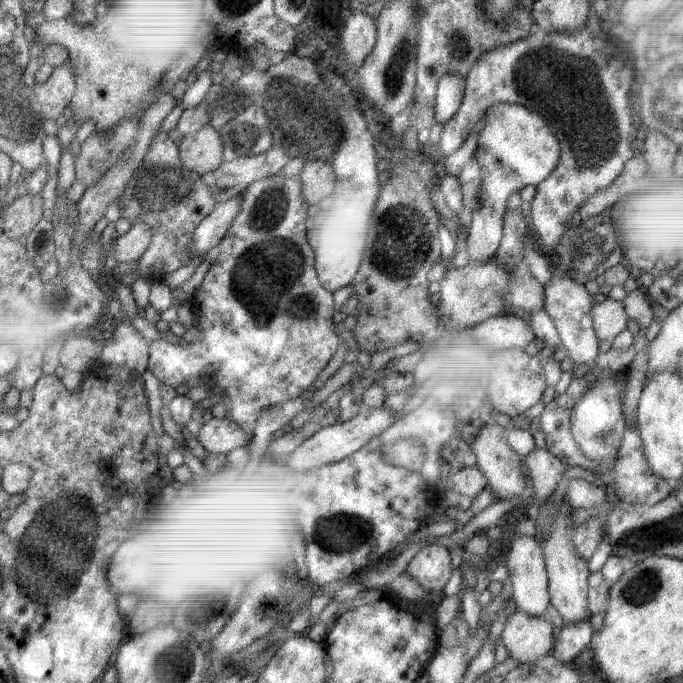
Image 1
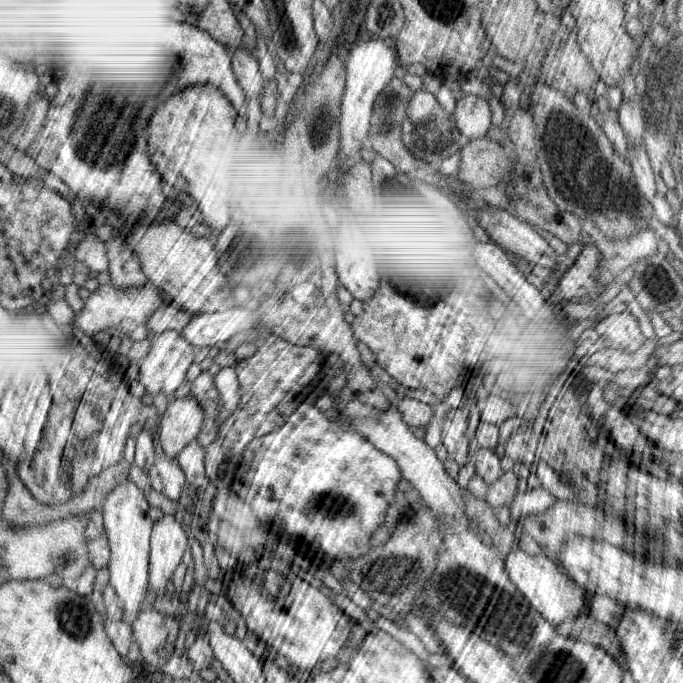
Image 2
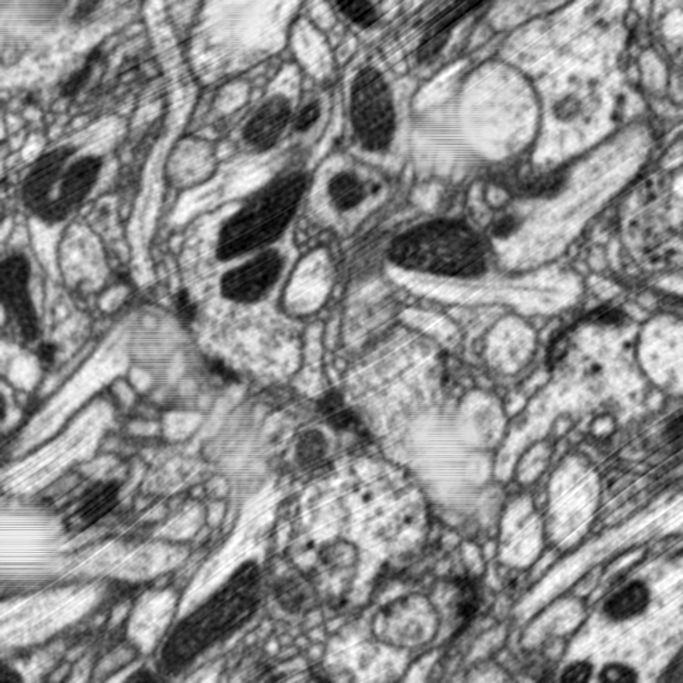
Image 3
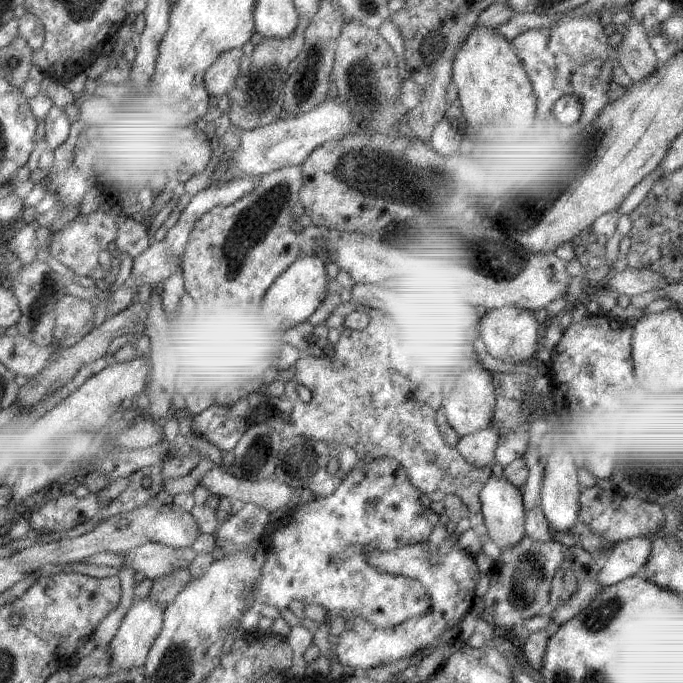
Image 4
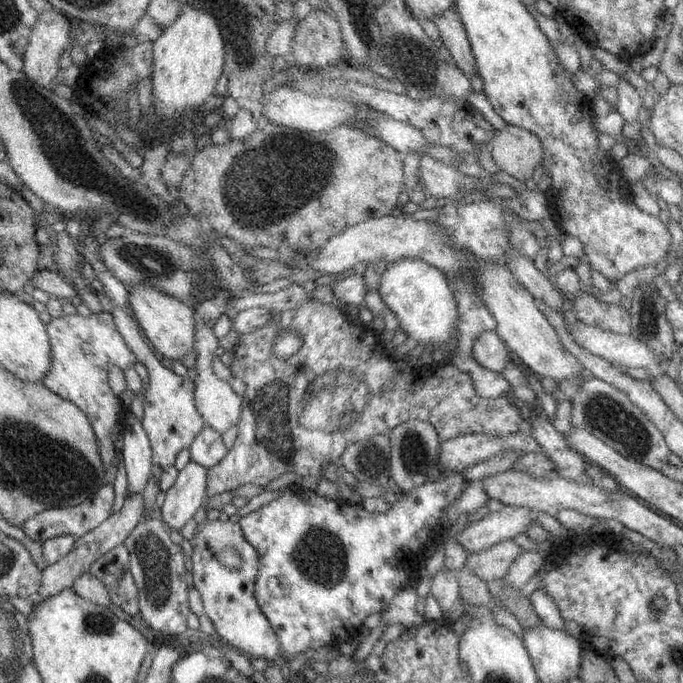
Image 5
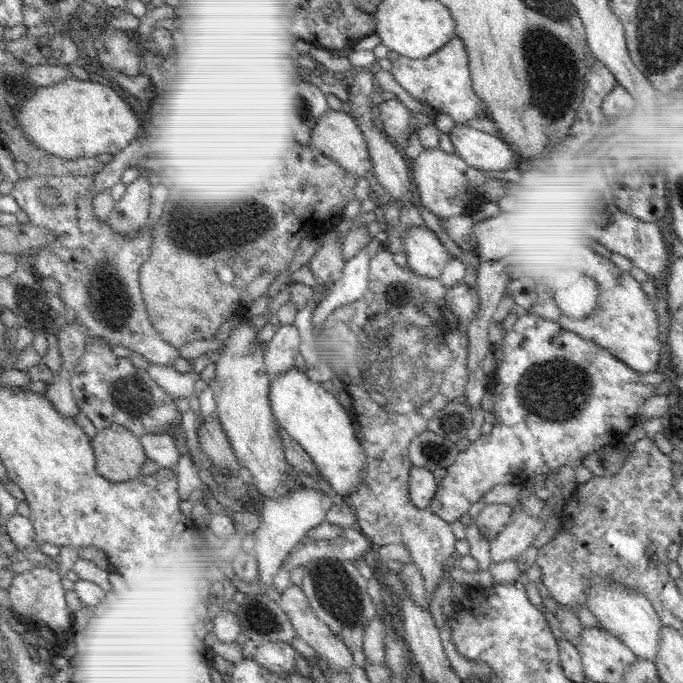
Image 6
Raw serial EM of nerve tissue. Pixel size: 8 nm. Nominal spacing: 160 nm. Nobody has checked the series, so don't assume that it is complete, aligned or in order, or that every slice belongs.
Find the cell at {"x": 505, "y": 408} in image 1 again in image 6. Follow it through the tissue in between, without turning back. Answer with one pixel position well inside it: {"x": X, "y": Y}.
{"x": 337, "y": 135}

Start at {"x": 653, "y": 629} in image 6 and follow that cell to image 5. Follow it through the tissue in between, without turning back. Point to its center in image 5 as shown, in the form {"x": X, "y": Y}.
{"x": 499, "y": 662}

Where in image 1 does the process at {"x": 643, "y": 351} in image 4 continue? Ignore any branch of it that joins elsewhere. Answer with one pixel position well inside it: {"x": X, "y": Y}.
{"x": 670, "y": 410}

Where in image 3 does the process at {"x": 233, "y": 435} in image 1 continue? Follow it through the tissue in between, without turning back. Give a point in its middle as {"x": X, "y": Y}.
{"x": 176, "y": 426}

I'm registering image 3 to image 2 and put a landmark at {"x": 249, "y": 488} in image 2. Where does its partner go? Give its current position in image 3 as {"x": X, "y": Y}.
{"x": 414, "y": 526}

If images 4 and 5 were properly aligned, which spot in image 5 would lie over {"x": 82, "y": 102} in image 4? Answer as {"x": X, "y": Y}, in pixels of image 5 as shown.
{"x": 609, "y": 97}

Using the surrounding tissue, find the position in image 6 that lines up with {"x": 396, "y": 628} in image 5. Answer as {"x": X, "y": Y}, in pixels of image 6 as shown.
{"x": 587, "y": 482}

